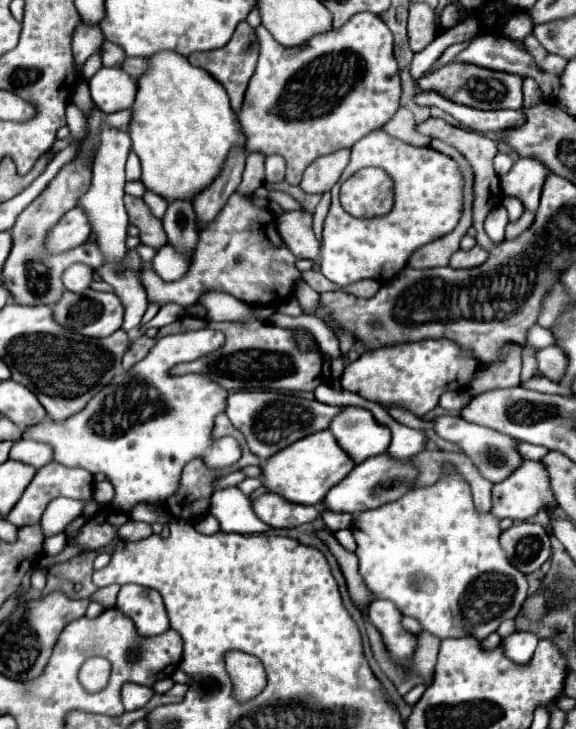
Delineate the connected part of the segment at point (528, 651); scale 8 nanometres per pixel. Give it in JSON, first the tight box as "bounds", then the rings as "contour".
{"bounds":[501,632,539,666],"contour":[[[515,632],[515,634],[501,640],[501,648],[509,660],[525,666],[533,658],[537,642],[539,642],[537,636],[531,632]]]}

